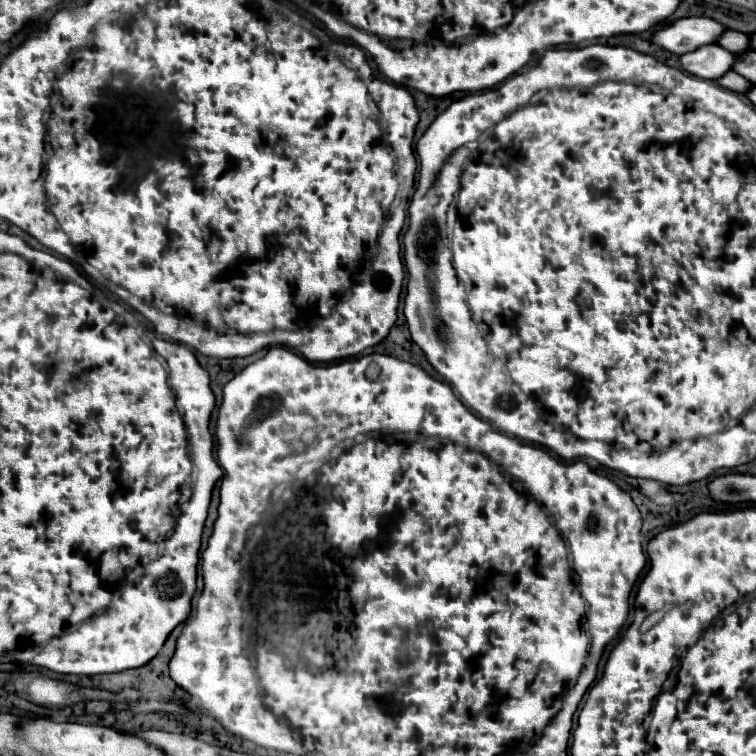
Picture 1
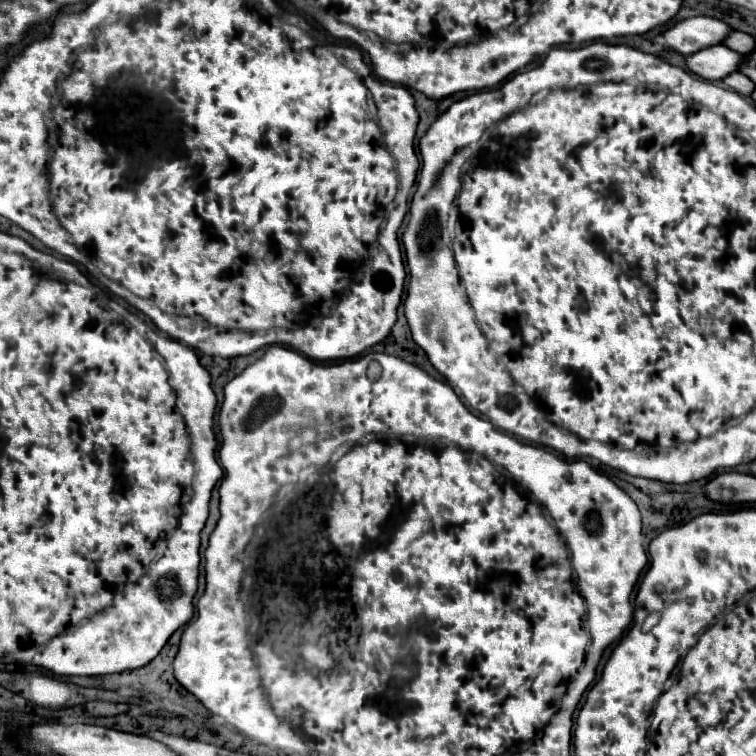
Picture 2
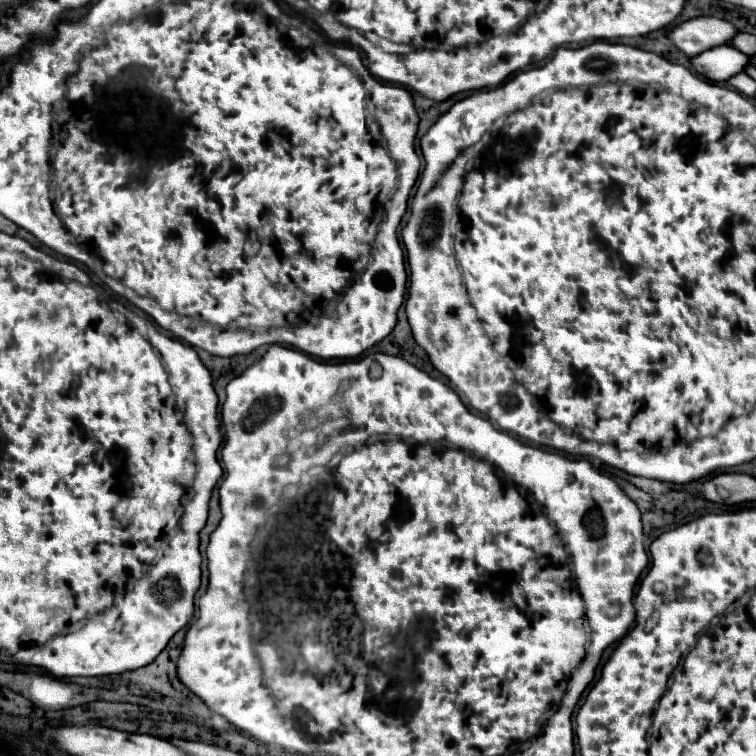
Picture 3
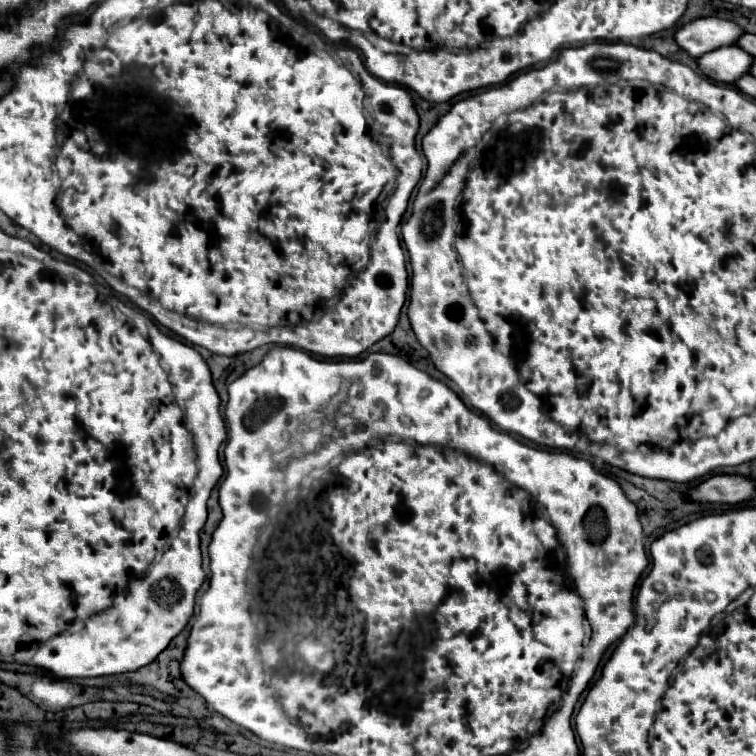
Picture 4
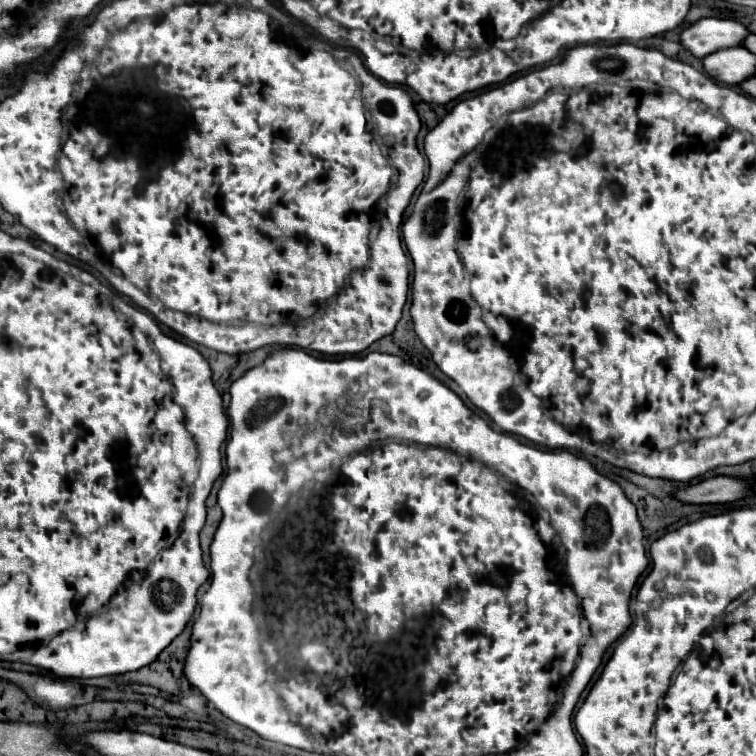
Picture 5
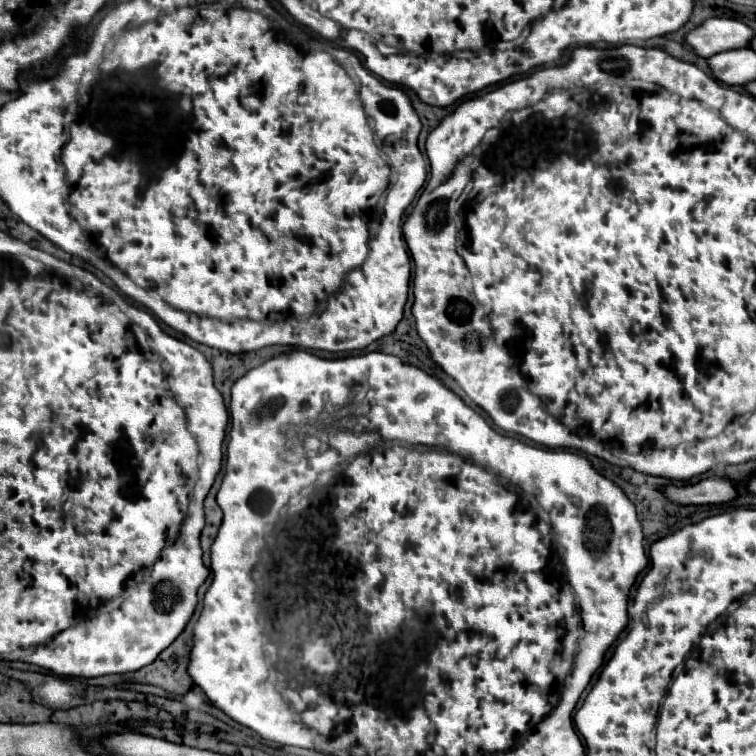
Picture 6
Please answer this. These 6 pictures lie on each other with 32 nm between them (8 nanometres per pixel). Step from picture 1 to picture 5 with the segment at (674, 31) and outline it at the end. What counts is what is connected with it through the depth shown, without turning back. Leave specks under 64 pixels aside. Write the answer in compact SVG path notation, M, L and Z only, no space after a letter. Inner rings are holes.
M704 18L682 32L680 42L698 58L712 52L742 46L742 40L750 36L750 30L738 20L728 18Z

